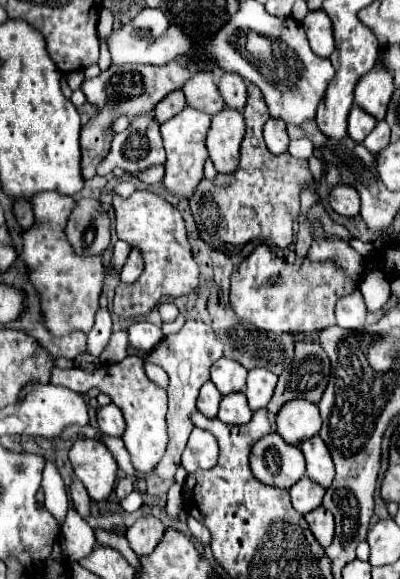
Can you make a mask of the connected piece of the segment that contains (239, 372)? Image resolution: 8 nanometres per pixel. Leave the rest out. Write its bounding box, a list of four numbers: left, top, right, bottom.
[212,357,248,395]

